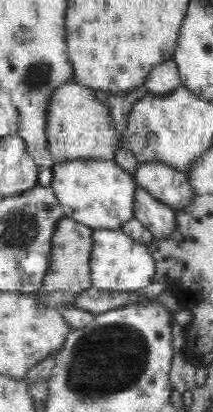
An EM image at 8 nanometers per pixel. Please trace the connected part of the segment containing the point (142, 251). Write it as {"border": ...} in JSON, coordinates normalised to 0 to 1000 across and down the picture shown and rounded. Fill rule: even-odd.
{"border":[[[437,558],[423,680],[437,697],[516,709],[676,706],[728,677],[732,631],[681,592],[643,590],[577,558]]]}

